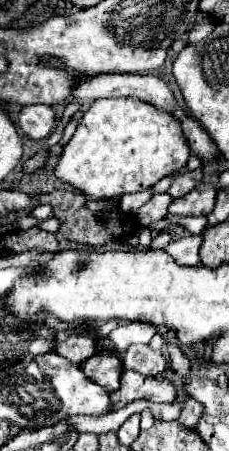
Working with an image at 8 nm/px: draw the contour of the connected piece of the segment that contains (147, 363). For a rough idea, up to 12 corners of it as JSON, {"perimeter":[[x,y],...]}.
{"perimeter":[[130,345],[122,367],[160,375],[170,365],[162,351]]}

